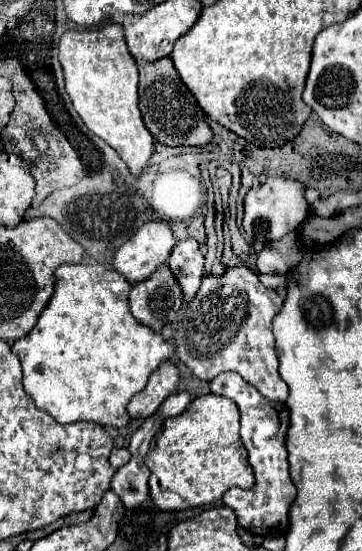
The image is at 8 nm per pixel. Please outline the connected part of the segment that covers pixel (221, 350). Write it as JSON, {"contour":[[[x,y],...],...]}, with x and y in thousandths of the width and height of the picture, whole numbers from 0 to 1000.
{"contour":[[[682,483],[627,486],[610,501],[561,501],[539,544],[506,559],[489,581],[489,642],[555,690],[583,693],[610,675],[655,675],[699,697],[732,722],[787,730],[793,697],[771,690],[760,613],[749,581],[776,563],[782,541],[760,526],[732,523],[710,497]]]}

